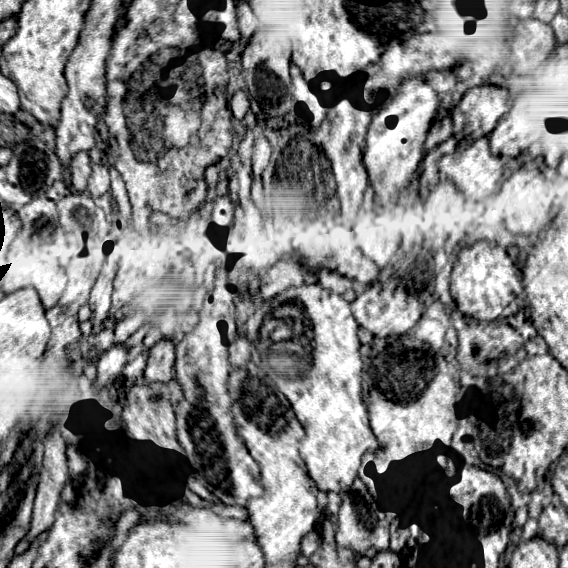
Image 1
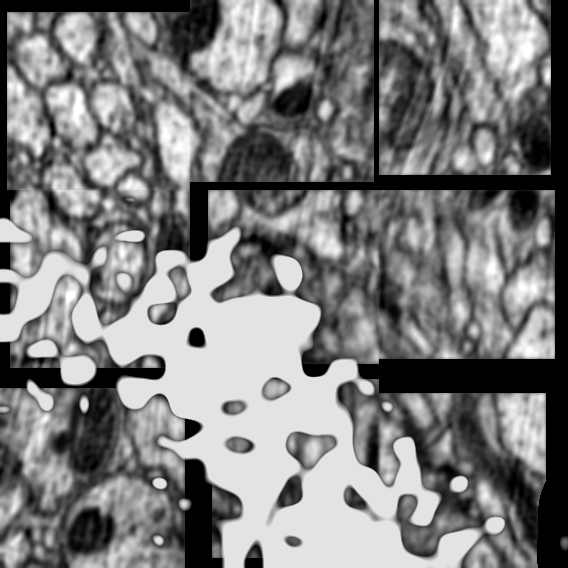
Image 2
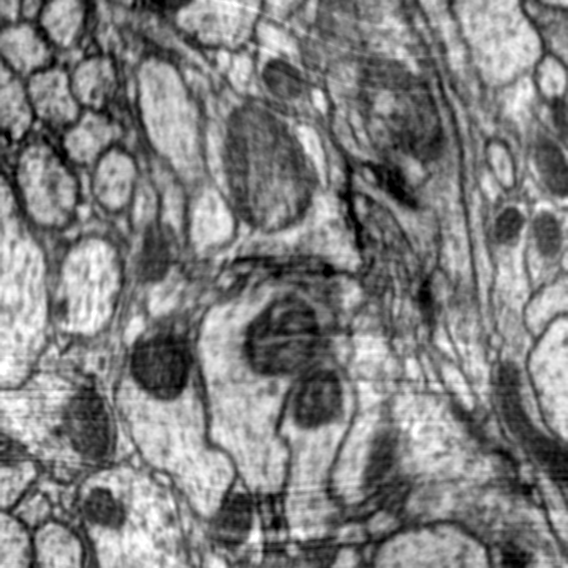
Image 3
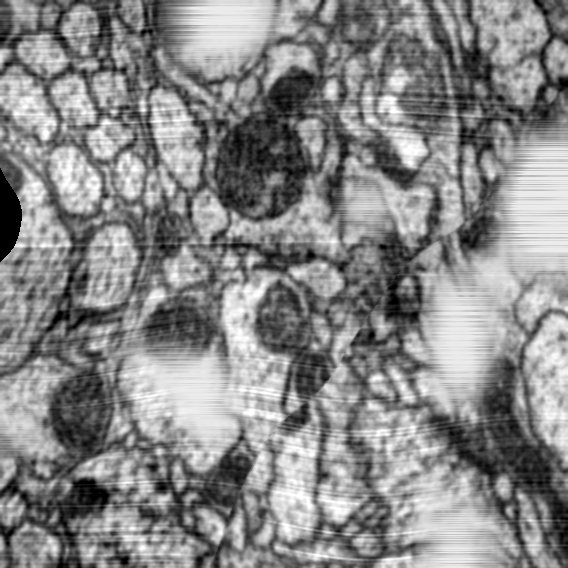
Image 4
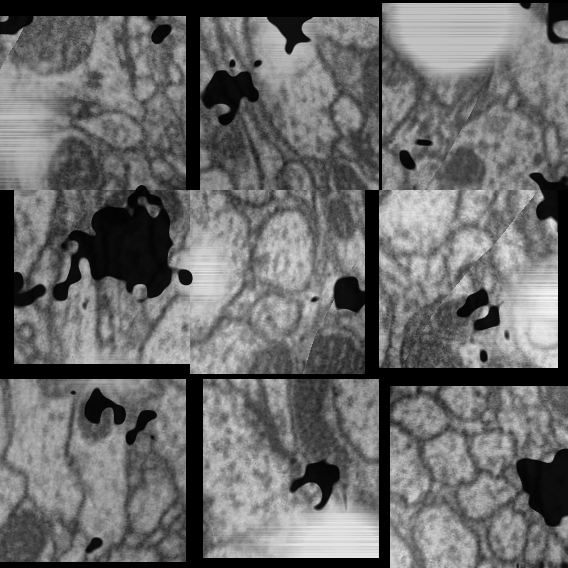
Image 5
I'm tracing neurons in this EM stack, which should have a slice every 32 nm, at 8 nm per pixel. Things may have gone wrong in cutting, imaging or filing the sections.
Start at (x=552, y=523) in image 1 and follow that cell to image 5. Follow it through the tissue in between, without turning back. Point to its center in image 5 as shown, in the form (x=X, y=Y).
(x=408, y=141)

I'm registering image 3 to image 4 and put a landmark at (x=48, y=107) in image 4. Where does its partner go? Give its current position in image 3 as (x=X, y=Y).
(x=23, y=103)

